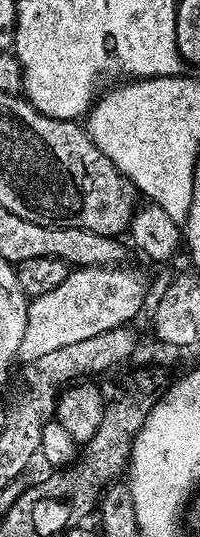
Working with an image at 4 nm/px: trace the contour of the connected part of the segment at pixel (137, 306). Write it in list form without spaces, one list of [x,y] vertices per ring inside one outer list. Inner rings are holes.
[[[118,265],[75,268],[58,287],[31,300],[28,341],[39,356],[132,322],[144,305],[148,281],[142,272],[122,268]]]

